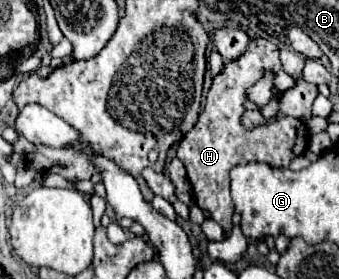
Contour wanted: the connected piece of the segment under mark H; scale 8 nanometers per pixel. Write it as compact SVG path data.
M257 37L249 43L249 49L241 57L237 57L237 61L225 61L223 71L213 77L197 125L181 139L177 147L177 157L187 169L187 179L191 183L195 203L201 209L209 211L211 219L217 221L225 233L231 233L231 215L235 211L229 195L229 169L237 163L249 161L267 161L273 167L287 167L289 161L295 157L293 151L305 151L307 147L307 133L303 129L303 121L295 117L281 117L263 123L255 129L247 129L241 123L247 101L245 91L253 83L257 83L267 71L271 75L277 75L281 71L279 47L269 39Z

